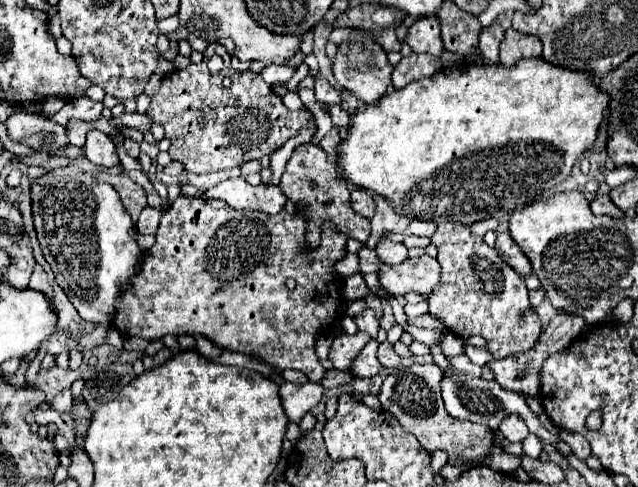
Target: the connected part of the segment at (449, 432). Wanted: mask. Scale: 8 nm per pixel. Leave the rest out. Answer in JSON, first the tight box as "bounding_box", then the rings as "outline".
{"bounding_box":[378,363,492,465],"outline":[[[414,363],[406,369],[394,369],[382,383],[382,389],[378,393],[378,399],[382,403],[382,409],[392,413],[398,423],[416,435],[420,445],[426,451],[438,451],[444,449],[448,453],[450,465],[460,465],[468,461],[478,461],[486,455],[490,455],[492,449],[492,431],[486,425],[470,423],[470,421],[456,421],[452,419],[446,409],[444,401],[440,397],[440,381],[442,381],[442,369],[434,363],[420,365]]]}

